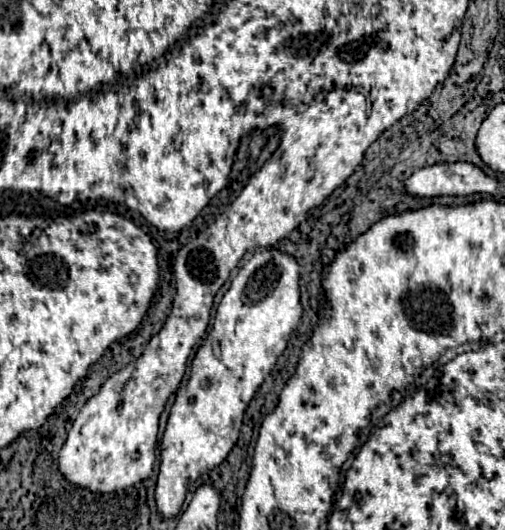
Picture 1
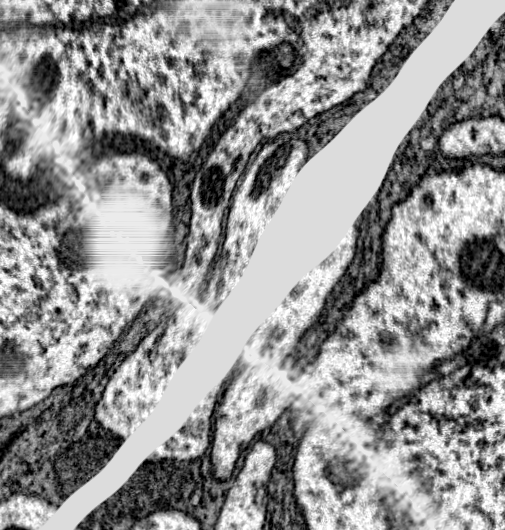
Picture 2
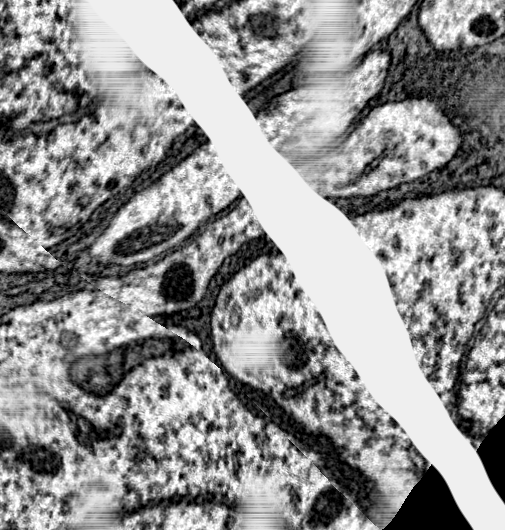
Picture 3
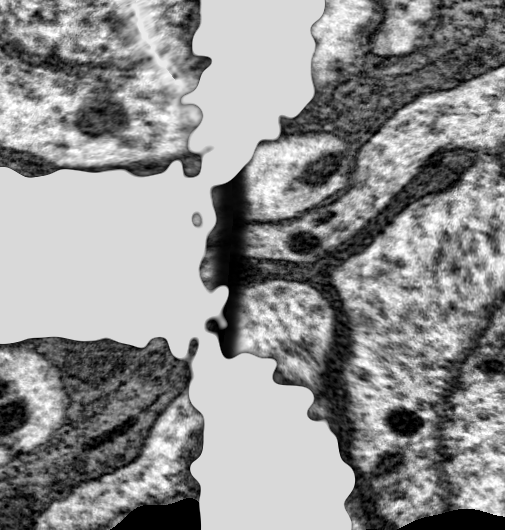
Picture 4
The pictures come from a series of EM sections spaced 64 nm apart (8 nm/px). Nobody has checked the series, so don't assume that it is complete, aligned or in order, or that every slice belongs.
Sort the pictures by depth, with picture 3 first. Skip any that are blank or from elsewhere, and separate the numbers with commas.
3, 1, 2, 4

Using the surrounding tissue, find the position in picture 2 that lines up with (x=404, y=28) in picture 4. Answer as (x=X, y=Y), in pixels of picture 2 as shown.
(x=467, y=144)

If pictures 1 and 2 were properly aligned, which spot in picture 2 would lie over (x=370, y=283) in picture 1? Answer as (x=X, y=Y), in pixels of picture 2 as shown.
(x=417, y=230)

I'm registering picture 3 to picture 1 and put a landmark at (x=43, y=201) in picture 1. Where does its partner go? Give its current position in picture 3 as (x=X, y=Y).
(x=279, y=413)

